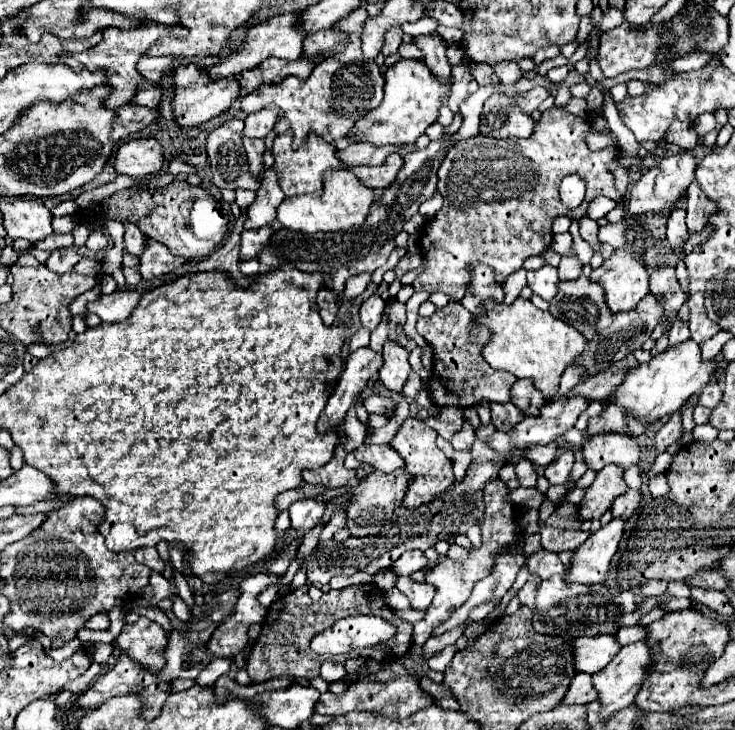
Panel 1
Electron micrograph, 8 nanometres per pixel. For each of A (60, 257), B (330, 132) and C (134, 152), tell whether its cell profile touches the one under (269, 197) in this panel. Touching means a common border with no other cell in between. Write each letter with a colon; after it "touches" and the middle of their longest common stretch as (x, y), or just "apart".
A: apart
B: apart
C: apart

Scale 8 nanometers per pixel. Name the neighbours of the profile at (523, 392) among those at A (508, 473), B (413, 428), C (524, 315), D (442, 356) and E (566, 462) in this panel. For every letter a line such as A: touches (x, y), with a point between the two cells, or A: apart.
A: apart
B: apart
C: touches (534, 386)
D: touches (510, 390)
E: apart

